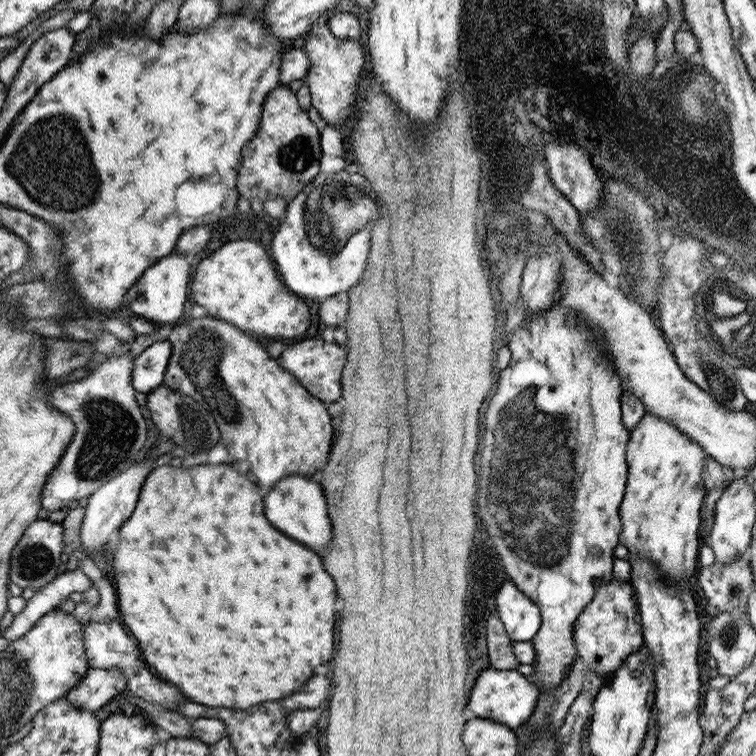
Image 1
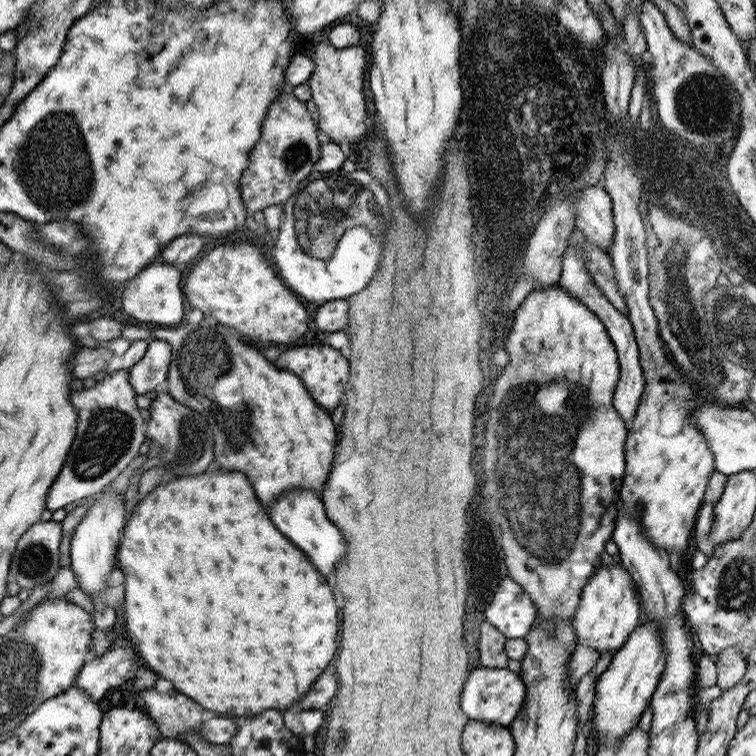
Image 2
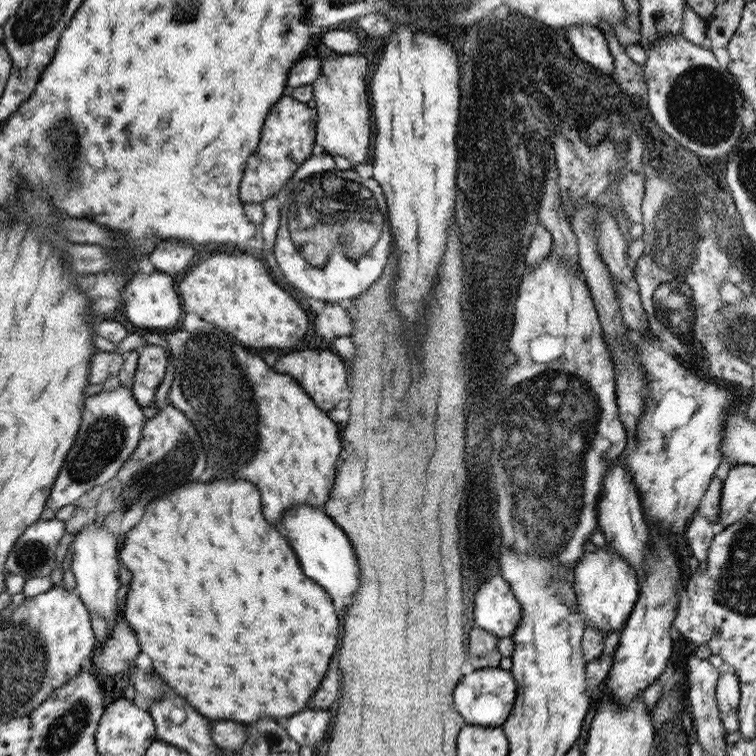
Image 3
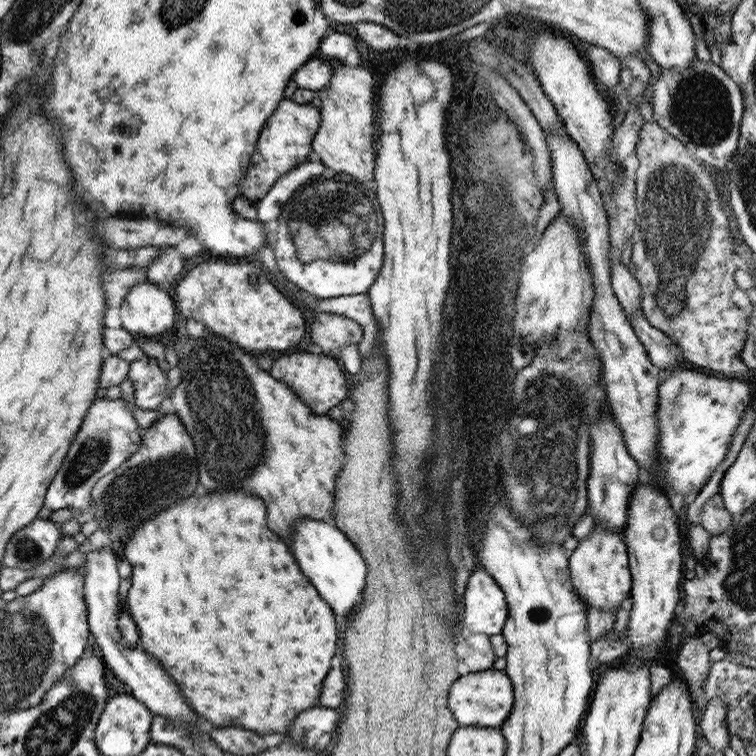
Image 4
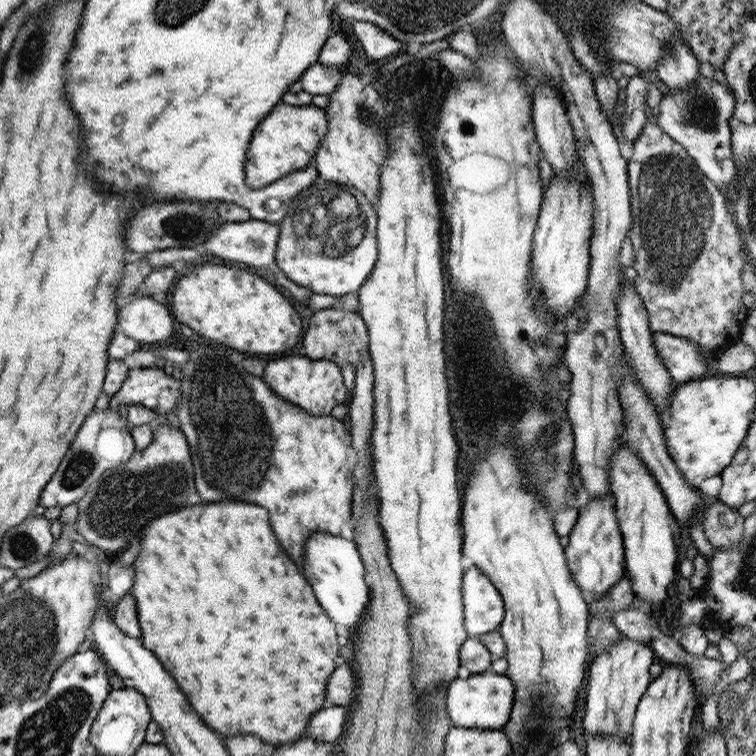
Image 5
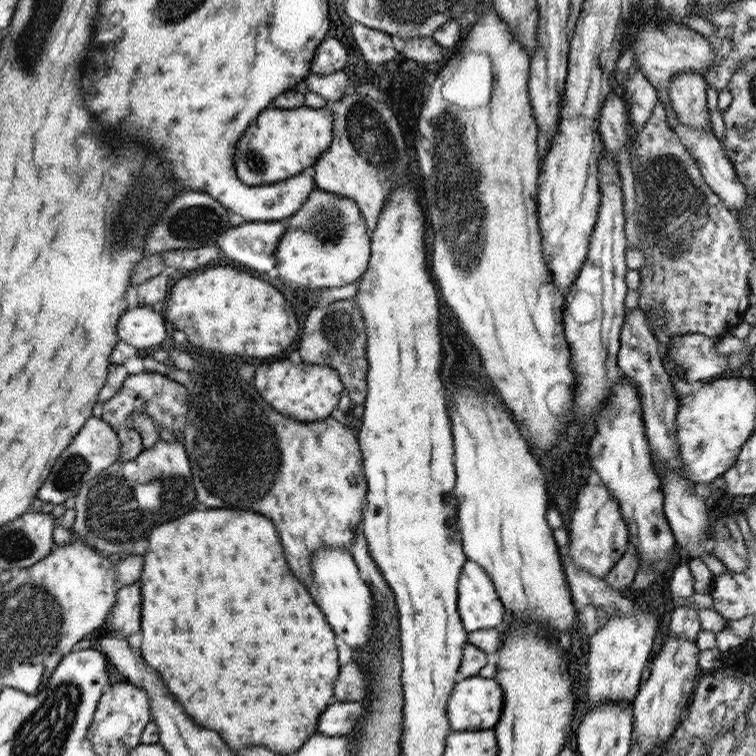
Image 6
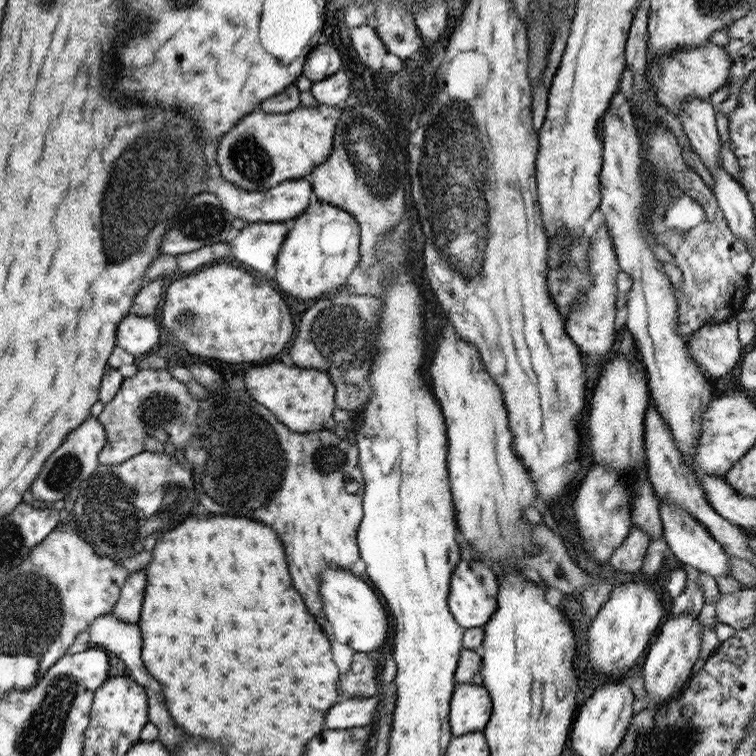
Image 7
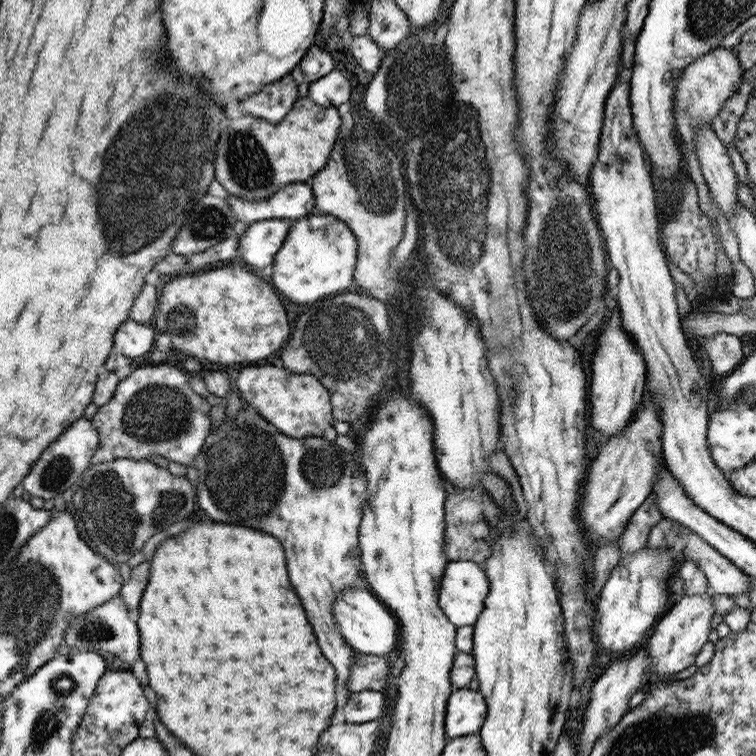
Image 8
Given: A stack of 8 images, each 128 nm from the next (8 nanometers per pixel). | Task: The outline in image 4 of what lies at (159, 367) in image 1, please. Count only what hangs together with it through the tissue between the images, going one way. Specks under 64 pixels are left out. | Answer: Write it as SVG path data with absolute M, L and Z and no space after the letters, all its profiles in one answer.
M153 357L129 363L127 377L134 386L135 404L142 410L158 410L168 393L166 368Z

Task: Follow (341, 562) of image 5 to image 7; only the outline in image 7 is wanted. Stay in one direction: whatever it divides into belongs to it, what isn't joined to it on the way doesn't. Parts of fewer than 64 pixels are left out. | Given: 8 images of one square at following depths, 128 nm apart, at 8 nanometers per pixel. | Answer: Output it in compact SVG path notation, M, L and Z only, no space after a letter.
M329 566L320 575L320 598L322 608L332 624L334 638L347 644L355 652L369 654L374 650L387 648L391 642L391 617L384 602L365 577L358 576L353 570L341 570Z

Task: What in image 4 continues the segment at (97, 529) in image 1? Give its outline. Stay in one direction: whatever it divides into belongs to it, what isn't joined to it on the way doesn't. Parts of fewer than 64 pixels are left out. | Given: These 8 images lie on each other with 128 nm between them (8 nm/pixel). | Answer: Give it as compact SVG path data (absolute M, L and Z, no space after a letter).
M104 547L90 551L86 554L86 563L80 568L80 571L85 574L85 602L89 612L88 622L90 624L90 631L94 634L94 638L102 651L102 656L106 660L106 665L110 666L111 671L113 671L119 680L130 686L132 696L145 703L155 715L157 714L158 716L167 718L167 720L169 720L172 725L176 725L177 728L194 724L194 722L196 722L196 714L192 712L192 708L188 706L188 702L184 700L184 696L180 694L178 684L176 684L176 692L174 692L174 680L172 680L172 676L170 676L162 666L158 668L158 660L156 660L154 656L146 654L144 650L138 650L137 647L129 647L123 641L120 625L118 624L118 610L120 610L118 586L121 586L120 576L118 576L119 562L116 560L114 554L108 554L108 552L104 552L104 549L110 549L110 552L112 552L112 547Z

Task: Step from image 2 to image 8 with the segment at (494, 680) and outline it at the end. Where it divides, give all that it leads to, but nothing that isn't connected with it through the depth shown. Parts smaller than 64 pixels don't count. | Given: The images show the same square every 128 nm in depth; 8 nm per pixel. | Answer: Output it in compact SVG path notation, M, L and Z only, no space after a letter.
M454 689L446 703L446 737L450 740L478 734L486 715L487 704L479 690Z

